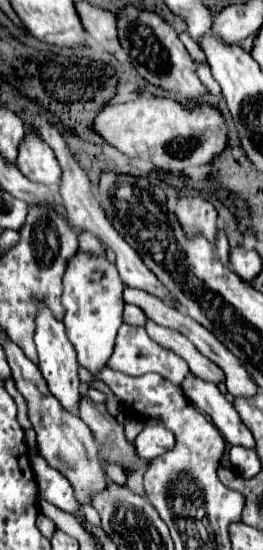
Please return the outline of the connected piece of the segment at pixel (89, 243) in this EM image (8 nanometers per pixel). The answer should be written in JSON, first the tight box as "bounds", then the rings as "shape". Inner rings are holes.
{"bounds":[79,230,105,254],"shape":[[[87,230],[79,232],[79,250],[81,252],[95,252],[95,254],[105,254],[105,248],[101,246],[101,242],[97,240],[97,236],[93,236]]]}

